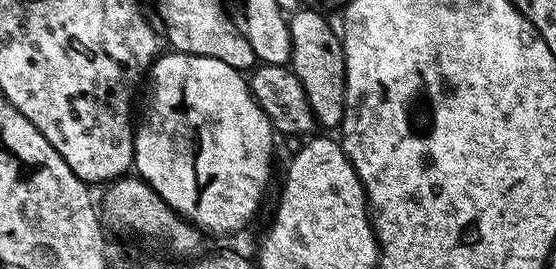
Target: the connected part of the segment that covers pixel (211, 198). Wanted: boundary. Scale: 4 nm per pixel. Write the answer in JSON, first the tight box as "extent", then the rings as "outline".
{"extent":[133,50,274,233],"outline":[[[176,50],[170,53],[158,56],[151,69],[153,93],[149,96],[149,109],[142,120],[140,117],[133,137],[136,175],[147,181],[163,202],[206,233],[237,232],[252,222],[270,187],[274,126],[238,69],[219,62],[219,58]]]}

